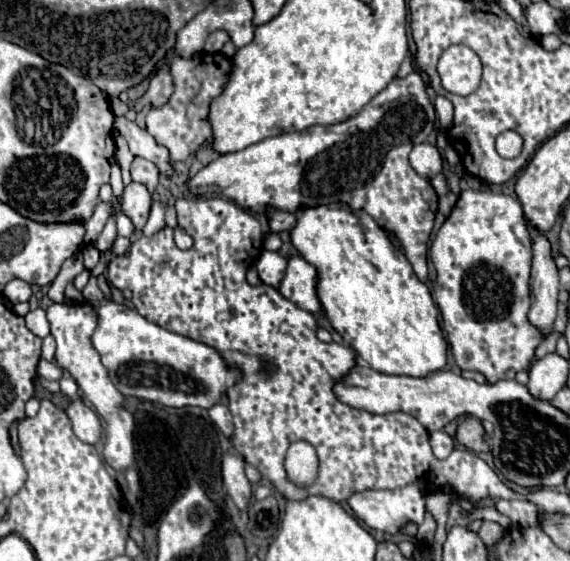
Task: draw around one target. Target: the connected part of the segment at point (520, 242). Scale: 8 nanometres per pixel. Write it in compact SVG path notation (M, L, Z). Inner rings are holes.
M463 190L459 194L459 200L453 208L453 212L449 214L449 218L443 222L443 226L439 228L433 244L431 244L431 250L429 250L429 256L431 256L431 262L435 264L437 268L437 280L433 284L433 294L435 294L435 302L441 310L441 316L443 316L443 330L447 332L447 342L453 350L453 356L455 356L455 362L461 370L475 370L475 372L481 372L489 384L495 384L499 380L513 380L515 374L519 370L529 370L531 366L531 360L535 356L535 348L539 346L541 338L539 338L539 330L535 330L535 326L531 326L527 322L527 310L529 310L529 272L531 272L531 236L529 236L529 228L527 228L527 220L523 216L523 208L521 204L517 202L517 198L511 198L511 196L505 196L505 194L493 194L491 190L481 190L481 192L475 192L475 190Z

